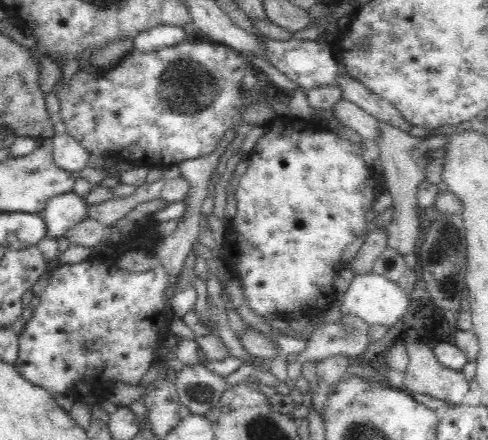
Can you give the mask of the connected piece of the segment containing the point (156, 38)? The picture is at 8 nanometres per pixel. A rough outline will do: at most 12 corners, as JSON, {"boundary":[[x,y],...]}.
{"boundary":[[158,24],[133,37],[133,50],[180,44],[182,26]]}

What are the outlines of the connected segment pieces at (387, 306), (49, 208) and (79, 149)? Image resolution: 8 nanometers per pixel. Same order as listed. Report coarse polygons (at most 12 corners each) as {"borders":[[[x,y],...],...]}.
{"borders":[[[362,272],[340,310],[369,325],[394,326],[408,292],[397,282]],[[74,191],[52,196],[40,212],[48,238],[87,217]],[[54,134],[58,168],[86,167],[89,152],[70,134]]]}

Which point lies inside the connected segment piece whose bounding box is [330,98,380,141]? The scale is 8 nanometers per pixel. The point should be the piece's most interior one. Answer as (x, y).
(346, 112)

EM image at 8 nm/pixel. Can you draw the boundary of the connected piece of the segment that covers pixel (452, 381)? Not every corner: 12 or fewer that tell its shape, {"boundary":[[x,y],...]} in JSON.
{"boundary":[[428,344],[406,349],[407,392],[464,403],[469,381],[438,363]]}

